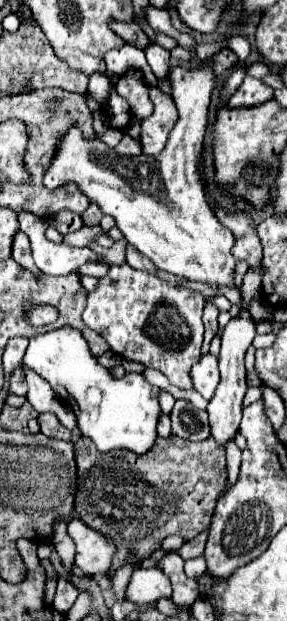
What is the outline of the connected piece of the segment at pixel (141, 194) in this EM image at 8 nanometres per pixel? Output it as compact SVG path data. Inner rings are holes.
M212 58L202 60L202 66L196 69L186 69L176 67L168 72L166 76L170 88L172 88L172 98L178 108L178 122L174 130L170 132L168 144L160 156L134 156L124 158L118 156L114 150L104 146L100 138L96 140L86 140L78 128L70 128L66 136L60 142L60 148L46 170L44 184L46 188L58 188L66 186L68 182L76 182L82 192L90 198L90 202L96 202L104 214L110 214L116 220L116 226L120 232L126 236L126 240L140 250L144 256L148 256L156 268L166 270L170 274L182 276L186 280L194 282L204 282L210 286L230 286L234 288L234 268L236 260L232 256L232 246L234 246L234 236L230 230L226 230L218 218L214 216L212 208L208 206L202 190L202 182L198 176L198 160L200 160L200 150L208 126L208 110L212 102L212 92L218 84L218 78L214 74L214 64Z

